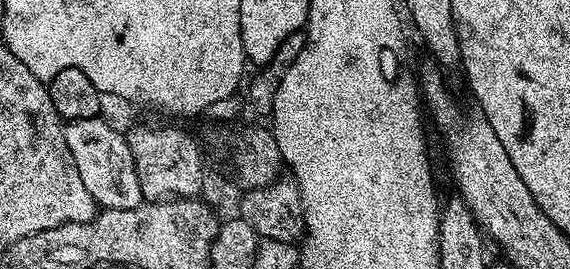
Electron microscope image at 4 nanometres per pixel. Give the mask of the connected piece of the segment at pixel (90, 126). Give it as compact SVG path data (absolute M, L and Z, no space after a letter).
M105 119L70 120L63 128L65 145L69 145L69 153L73 153L73 165L77 165L77 173L81 173L81 185L93 193L100 208L133 209L144 202L133 153L127 144L126 134L110 127Z

